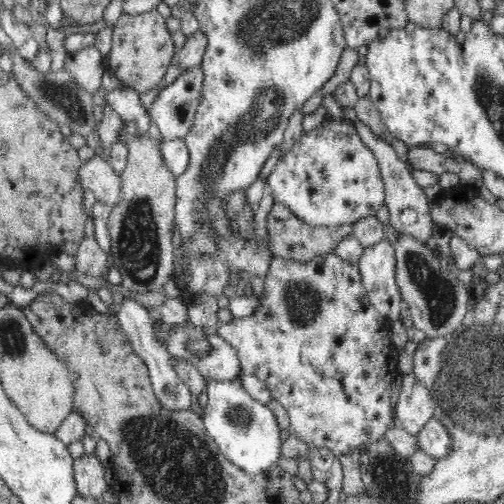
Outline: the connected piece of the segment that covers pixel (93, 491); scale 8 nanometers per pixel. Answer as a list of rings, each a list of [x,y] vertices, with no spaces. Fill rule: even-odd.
[[[93,454],[74,459],[74,481],[78,496],[101,499],[109,488],[105,482],[106,469]]]

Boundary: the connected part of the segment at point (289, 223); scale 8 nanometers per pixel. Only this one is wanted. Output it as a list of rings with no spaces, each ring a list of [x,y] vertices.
[[[274,203],[268,212],[266,226],[268,239],[270,239],[270,250],[275,256],[287,258],[293,261],[309,261],[314,257],[325,254],[335,254],[338,242],[342,242],[345,236],[353,234],[354,224],[342,224],[338,227],[324,227],[322,225],[309,225],[300,220],[286,205]]]

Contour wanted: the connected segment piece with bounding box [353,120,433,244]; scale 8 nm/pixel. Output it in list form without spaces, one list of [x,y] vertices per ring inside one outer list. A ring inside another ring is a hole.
[[[356,120],[353,122],[357,133],[360,135],[364,144],[374,153],[375,159],[379,164],[381,177],[385,186],[385,204],[387,205],[392,226],[396,231],[404,234],[410,234],[410,237],[426,243],[432,235],[433,218],[430,218],[430,209],[428,200],[422,188],[412,177],[412,173],[403,161],[395,154],[393,148],[384,139],[377,138],[372,130],[362,122]]]

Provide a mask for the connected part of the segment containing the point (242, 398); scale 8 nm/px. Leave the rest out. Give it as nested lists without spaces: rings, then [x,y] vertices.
[[[236,376],[226,381],[209,380],[207,382],[208,402],[205,411],[201,416],[206,433],[214,440],[214,443],[220,449],[220,452],[226,456],[229,462],[232,462],[238,469],[251,477],[268,475],[272,472],[282,472],[278,467],[281,454],[282,436],[280,427],[276,422],[276,417],[266,405],[260,403],[250,396],[250,394],[242,387],[241,377]]]

